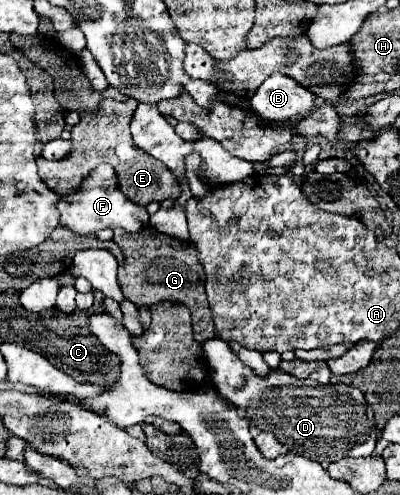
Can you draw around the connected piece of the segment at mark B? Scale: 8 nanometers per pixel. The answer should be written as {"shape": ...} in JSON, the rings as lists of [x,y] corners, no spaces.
{"shape":[[[272,73],[252,95],[250,107],[266,119],[304,117],[314,109],[316,95],[292,77]]]}

